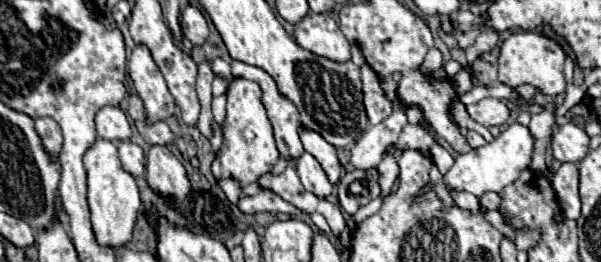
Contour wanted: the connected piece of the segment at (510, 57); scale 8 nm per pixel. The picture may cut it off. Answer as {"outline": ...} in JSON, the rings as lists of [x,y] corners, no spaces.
{"outline":[[[517,31],[511,33],[501,43],[501,55],[499,55],[499,81],[517,87],[523,83],[529,83],[537,87],[541,93],[557,97],[559,93],[565,93],[565,75],[563,75],[563,63],[565,63],[565,51],[555,39],[549,39],[547,35],[539,31]]]}

